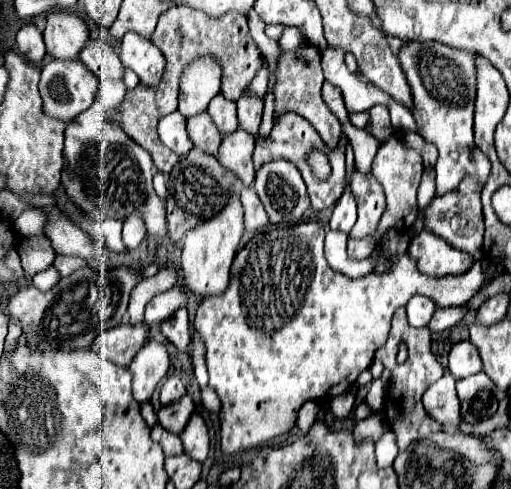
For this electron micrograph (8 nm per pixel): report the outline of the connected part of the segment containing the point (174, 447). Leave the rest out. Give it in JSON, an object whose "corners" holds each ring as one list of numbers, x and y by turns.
{"corners":[[155,423,155,425,153,425,151,437,163,445,163,453,165,453,167,457,173,457,173,455,183,453,183,445,181,445,179,435,175,435,175,433,171,433,171,431,163,429,159,423]]}

